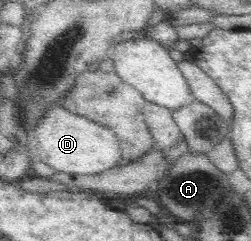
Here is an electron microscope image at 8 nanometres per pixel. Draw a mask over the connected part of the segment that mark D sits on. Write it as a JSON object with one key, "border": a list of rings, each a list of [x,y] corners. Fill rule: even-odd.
{"border":[[[53,105],[49,111],[45,111],[43,116],[34,125],[33,130],[35,130],[35,137],[38,141],[36,151],[33,153],[34,159],[44,161],[53,169],[63,173],[79,175],[98,174],[119,165],[122,159],[119,139],[115,136],[115,132],[107,127],[101,127],[101,125],[89,121],[89,119],[83,119],[80,115],[73,115],[71,111],[61,105]]]}

